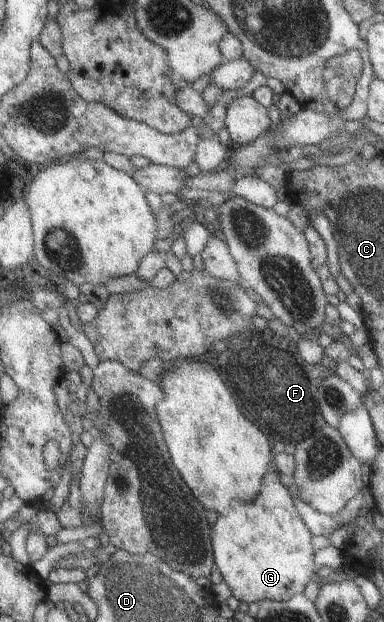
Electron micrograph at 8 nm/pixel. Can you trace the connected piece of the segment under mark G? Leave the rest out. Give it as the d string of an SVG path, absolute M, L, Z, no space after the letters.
M269 470L267 476L263 476L263 490L255 496L253 502L235 500L237 504L230 506L231 512L227 512L227 516L219 514L217 522L211 527L215 528L215 566L219 568L223 581L231 589L232 597L248 605L263 600L290 600L293 596L302 594L313 575L317 573L311 545L313 535L298 514L287 487L281 482L279 473Z

